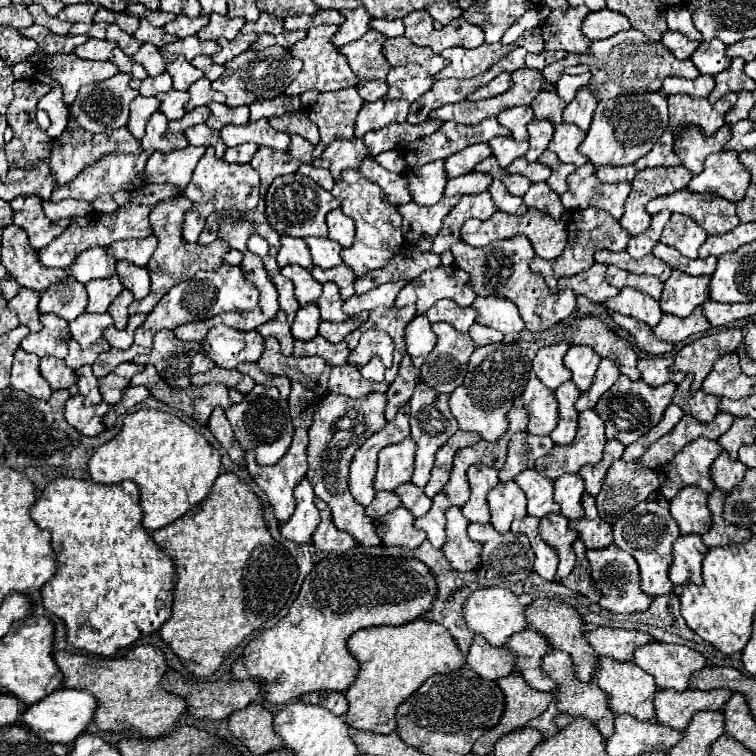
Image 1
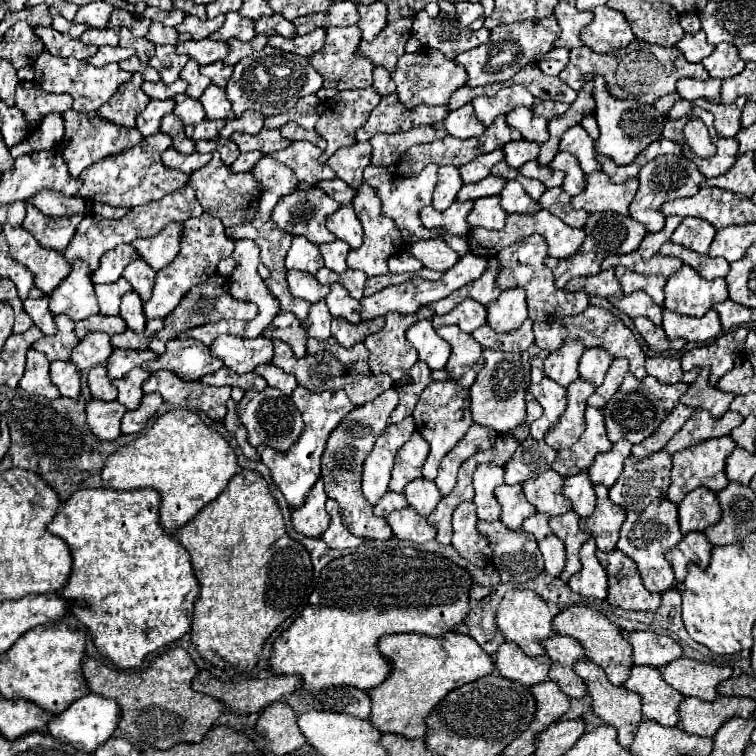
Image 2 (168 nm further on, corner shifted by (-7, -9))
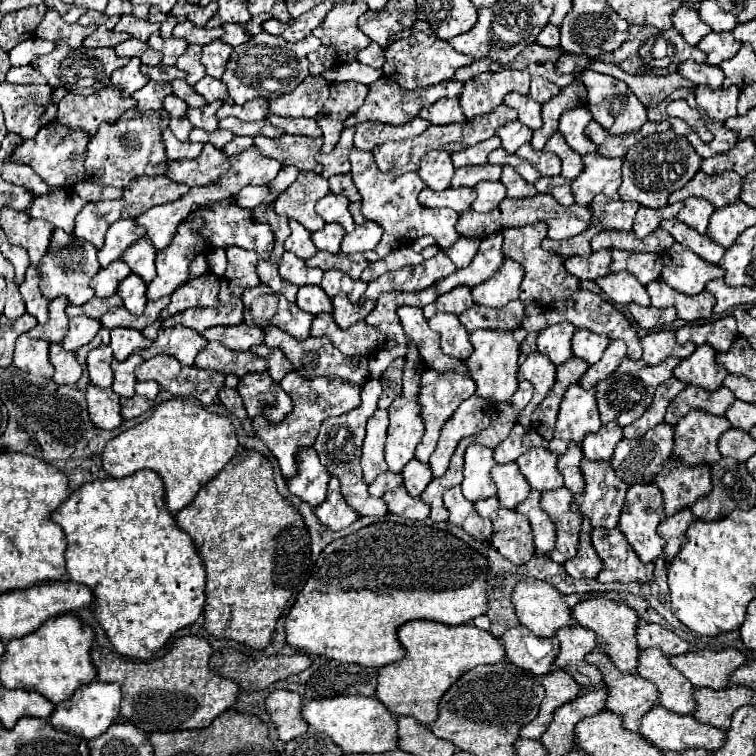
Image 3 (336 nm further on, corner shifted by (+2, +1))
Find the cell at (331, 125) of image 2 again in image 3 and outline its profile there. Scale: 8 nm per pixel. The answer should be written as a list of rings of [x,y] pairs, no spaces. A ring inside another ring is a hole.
[[[343,81],[331,85],[331,95],[325,101],[323,109],[317,113],[315,121],[323,131],[323,147],[321,153],[331,153],[331,149],[337,145],[339,135],[343,131],[345,119],[363,105],[365,97],[369,93],[369,87],[357,81]]]

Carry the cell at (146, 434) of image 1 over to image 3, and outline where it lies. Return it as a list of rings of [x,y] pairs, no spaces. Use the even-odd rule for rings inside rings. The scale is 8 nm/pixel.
[[[171,399],[159,403],[149,419],[111,439],[101,459],[111,477],[127,477],[139,469],[157,471],[165,487],[165,505],[175,515],[229,463],[237,447],[239,443],[227,417],[209,413],[203,405],[191,401]]]

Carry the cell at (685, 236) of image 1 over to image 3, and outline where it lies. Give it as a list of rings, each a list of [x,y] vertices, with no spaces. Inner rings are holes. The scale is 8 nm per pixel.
[[[687,199],[685,201],[685,207],[681,209],[681,213],[677,215],[677,221],[693,227],[697,233],[705,233],[707,225],[709,225],[709,219],[713,215],[713,205],[709,201],[703,201],[703,199]]]

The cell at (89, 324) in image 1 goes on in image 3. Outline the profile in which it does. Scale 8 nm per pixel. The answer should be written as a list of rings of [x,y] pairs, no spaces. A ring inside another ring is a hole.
[[[113,295],[113,297],[107,297],[107,299],[93,297],[91,301],[87,301],[87,303],[85,303],[85,305],[81,305],[81,307],[67,305],[67,317],[85,315],[85,317],[91,317],[91,319],[101,319],[107,311],[111,311],[113,307],[119,307],[119,305],[123,305],[119,295]]]

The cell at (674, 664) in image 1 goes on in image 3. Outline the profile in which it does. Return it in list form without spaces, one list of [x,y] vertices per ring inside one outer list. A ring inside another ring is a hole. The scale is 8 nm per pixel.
[[[737,649],[727,651],[689,651],[669,659],[695,687],[723,689],[729,685],[727,673],[745,663],[745,655]]]

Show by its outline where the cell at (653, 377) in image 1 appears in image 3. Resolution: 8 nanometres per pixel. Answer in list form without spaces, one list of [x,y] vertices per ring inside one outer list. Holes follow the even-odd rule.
[[[653,331],[641,339],[643,361],[647,365],[659,365],[667,357],[685,359],[695,351],[695,345],[677,345],[673,331]]]

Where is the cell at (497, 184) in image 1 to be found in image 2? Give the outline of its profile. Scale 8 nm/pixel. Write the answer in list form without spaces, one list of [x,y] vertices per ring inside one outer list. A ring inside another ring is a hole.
[[[508,181],[504,191],[500,193],[502,207],[506,213],[536,213],[540,211],[540,203],[528,197],[524,187],[520,187],[518,181]]]

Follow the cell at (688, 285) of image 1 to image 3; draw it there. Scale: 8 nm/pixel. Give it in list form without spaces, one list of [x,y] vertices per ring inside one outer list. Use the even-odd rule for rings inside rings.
[[[675,243],[663,253],[663,271],[661,279],[671,285],[671,289],[683,295],[701,293],[707,281],[721,279],[725,273],[719,265],[703,261],[697,253],[687,249],[681,243]]]

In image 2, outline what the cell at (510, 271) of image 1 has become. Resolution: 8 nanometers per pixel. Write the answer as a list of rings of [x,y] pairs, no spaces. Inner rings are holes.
[[[538,233],[510,245],[510,247],[504,247],[498,253],[498,259],[502,263],[502,269],[498,275],[498,287],[502,291],[510,289],[510,287],[522,287],[526,291],[526,297],[528,297],[528,315],[534,321],[552,321],[556,317],[560,319],[566,315],[580,315],[580,311],[584,311],[588,307],[590,297],[584,291],[570,293],[570,291],[556,287],[552,271],[544,265],[544,259],[548,255],[546,249],[548,249],[548,245],[546,245],[544,237]]]

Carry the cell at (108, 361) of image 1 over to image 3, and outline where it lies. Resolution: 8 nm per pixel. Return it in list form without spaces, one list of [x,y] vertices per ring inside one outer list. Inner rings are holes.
[[[115,327],[111,329],[111,343],[109,347],[113,349],[113,357],[117,361],[125,361],[131,353],[147,349],[151,341],[143,337],[137,329],[125,329],[125,327]]]

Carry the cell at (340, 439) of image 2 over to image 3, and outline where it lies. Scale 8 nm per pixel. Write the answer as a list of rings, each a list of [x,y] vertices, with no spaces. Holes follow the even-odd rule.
[[[367,379],[367,383],[361,389],[361,405],[355,407],[353,411],[345,413],[345,415],[331,417],[331,419],[323,421],[323,425],[319,429],[319,435],[317,435],[317,441],[313,445],[321,463],[329,471],[329,475],[337,477],[341,481],[341,495],[347,501],[347,505],[351,509],[355,509],[355,513],[359,517],[371,517],[375,521],[379,521],[387,515],[387,505],[383,503],[383,499],[375,499],[367,493],[367,485],[363,481],[359,457],[361,457],[361,445],[363,445],[363,439],[365,439],[365,425],[367,425],[367,419],[377,411],[379,395],[381,395],[381,381],[379,379]],[[325,443],[333,449],[325,449]]]

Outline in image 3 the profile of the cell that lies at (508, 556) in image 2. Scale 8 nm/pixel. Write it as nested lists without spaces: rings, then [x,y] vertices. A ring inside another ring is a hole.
[[[497,497],[477,501],[475,509],[481,517],[491,519],[491,545],[499,551],[499,555],[511,559],[515,565],[525,565],[533,557],[535,545],[527,517],[519,515],[517,511],[503,509]]]

